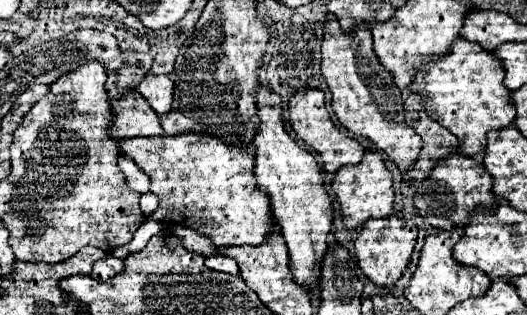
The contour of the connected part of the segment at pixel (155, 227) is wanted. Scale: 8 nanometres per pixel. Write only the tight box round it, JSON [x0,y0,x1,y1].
[112,220,164,258]

